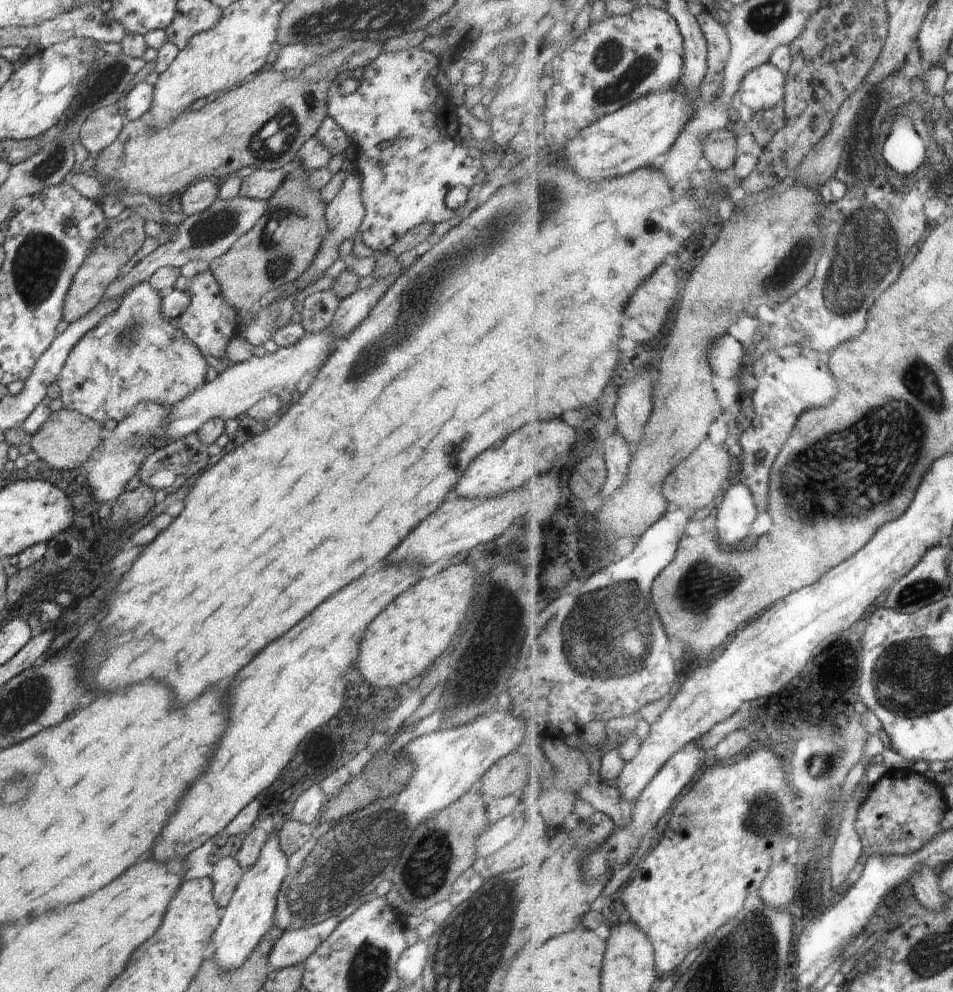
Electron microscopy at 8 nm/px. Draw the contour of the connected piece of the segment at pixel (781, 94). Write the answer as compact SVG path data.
M768 64L755 69L743 82L743 103L755 112L783 105L787 93L788 73Z

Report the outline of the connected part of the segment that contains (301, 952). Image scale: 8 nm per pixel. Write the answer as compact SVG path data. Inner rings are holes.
M331 916L314 926L284 931L270 949L270 967L278 970L303 963L334 932L338 923L337 917Z

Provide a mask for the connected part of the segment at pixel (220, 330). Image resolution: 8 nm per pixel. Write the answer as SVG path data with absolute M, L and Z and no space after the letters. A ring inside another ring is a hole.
M209 270L193 276L192 285L187 288L187 292L191 296L190 304L180 316L173 320L174 324L200 349L203 355L222 360L241 315L226 304L220 287Z

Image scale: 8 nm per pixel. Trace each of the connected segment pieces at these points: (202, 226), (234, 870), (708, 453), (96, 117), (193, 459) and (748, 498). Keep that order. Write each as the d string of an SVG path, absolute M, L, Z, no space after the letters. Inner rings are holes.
M238 194L233 199L217 199L202 212L188 215L184 221L176 226L173 235L167 242L160 245L144 259L139 261L132 270L122 278L117 278L107 286L103 300L122 298L130 288L147 281L154 272L165 266L183 267L190 261L212 262L219 256L226 254L230 247L246 234L264 214L268 200L256 200Z
M234 855L222 857L214 864L210 878L213 882L213 897L219 907L225 907L230 902L243 873Z
M712 440L704 442L700 446L700 450L696 450L690 460L686 460L674 472L674 476L670 476L670 480L666 480L666 498L672 504L678 506L686 506L686 508L708 508L712 506L718 496L722 496L728 489L728 480L732 474L732 454L728 450L728 446L718 446Z
M108 105L90 114L82 123L78 138L89 153L97 154L118 138L124 123L117 105Z
M192 433L156 449L140 465L138 476L156 491L167 487L176 490L189 477L202 472L208 460L208 445Z
M742 482L732 486L722 502L722 512L718 520L724 540L732 546L742 542L750 534L750 528L754 526L756 518L758 518L758 506L754 502L752 488ZM732 492L734 496L730 496Z

